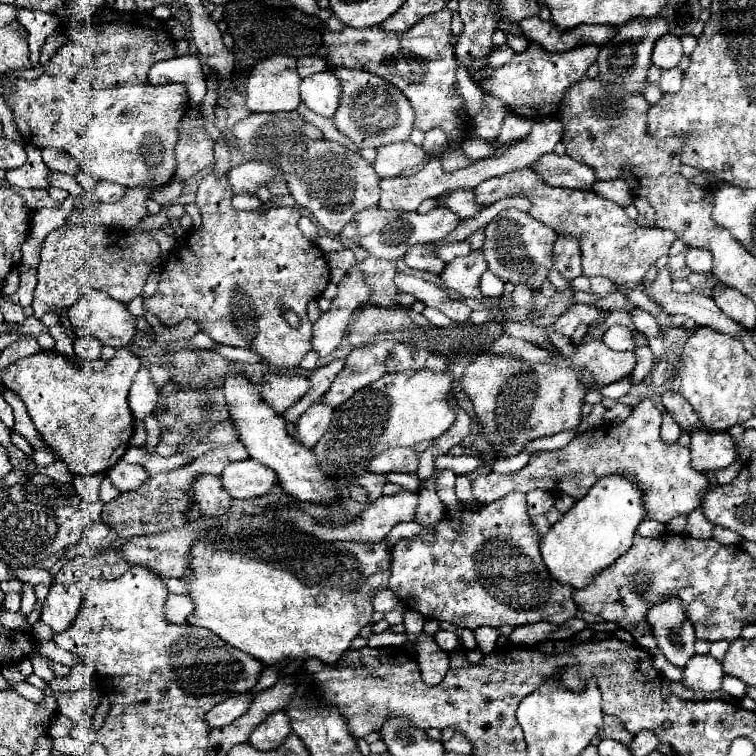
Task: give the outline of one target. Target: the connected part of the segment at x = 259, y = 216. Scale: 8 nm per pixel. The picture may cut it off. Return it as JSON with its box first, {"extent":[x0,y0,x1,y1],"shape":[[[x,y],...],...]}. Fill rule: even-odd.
{"extent":[144,173,330,369],"shape":[[[214,173],[202,179],[194,201],[200,209],[202,225],[176,239],[176,247],[162,267],[158,293],[144,301],[144,309],[156,315],[166,327],[176,327],[184,319],[192,319],[216,343],[248,349],[270,367],[296,369],[300,359],[312,349],[312,323],[306,315],[306,305],[326,289],[330,281],[328,263],[324,253],[300,233],[298,219],[302,213],[298,207],[272,207],[266,213],[254,213],[236,211],[230,201],[232,189],[228,179],[216,179]],[[282,309],[290,309],[300,317],[296,329],[284,321]]]}

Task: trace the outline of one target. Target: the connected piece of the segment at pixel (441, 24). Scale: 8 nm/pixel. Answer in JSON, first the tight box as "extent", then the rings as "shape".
{"extent":[326,9,470,137],"shape":[[[442,9],[436,15],[428,15],[420,23],[416,23],[416,27],[404,31],[404,35],[384,33],[380,31],[380,27],[346,27],[340,33],[326,31],[326,61],[330,67],[362,69],[392,81],[412,103],[416,113],[414,125],[420,131],[440,127],[448,137],[452,135],[452,131],[462,131],[462,135],[466,135],[470,129],[470,119],[460,101],[460,93],[456,93],[458,65],[454,61],[454,49],[450,45],[450,15],[450,9]]]}

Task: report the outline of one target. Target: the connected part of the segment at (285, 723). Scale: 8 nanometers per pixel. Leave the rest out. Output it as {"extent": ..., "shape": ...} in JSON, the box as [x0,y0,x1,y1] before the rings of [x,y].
{"extent":[250,711,292,751],"shape":[[[276,711],[276,713],[268,715],[268,719],[252,731],[250,745],[256,747],[258,751],[274,751],[284,743],[284,739],[290,733],[292,733],[292,729],[290,729],[288,715],[284,711]]]}

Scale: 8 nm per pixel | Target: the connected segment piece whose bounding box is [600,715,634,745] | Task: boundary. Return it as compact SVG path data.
M606 715L604 717L604 727L600 729L600 737L602 739L616 739L616 741L620 741L624 745L630 745L630 741L634 739L626 731L626 727L622 725L622 721L618 717L614 717L614 715Z

